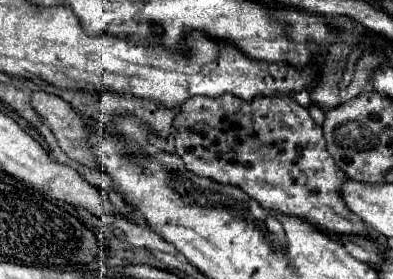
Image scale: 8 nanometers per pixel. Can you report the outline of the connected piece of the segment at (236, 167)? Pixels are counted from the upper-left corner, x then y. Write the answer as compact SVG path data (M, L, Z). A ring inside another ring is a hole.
M225 94L223 98L189 98L173 120L171 136L175 138L177 156L185 162L191 174L211 178L225 186L237 184L267 210L297 216L319 228L341 234L367 228L363 220L355 218L355 214L351 214L351 210L347 210L339 198L339 182L343 182L347 176L329 156L321 126L317 126L307 108L299 106L291 96L257 96L251 104L243 102L241 98L231 98L231 94Z

